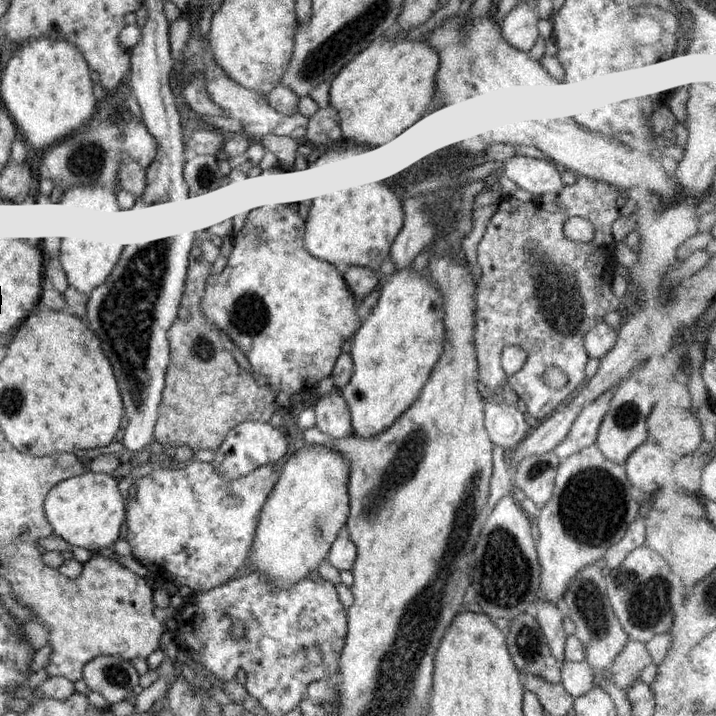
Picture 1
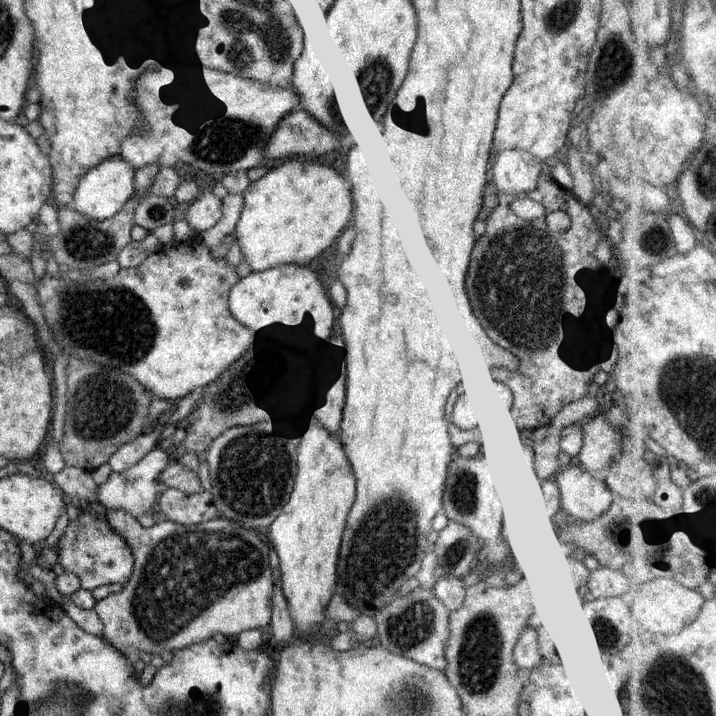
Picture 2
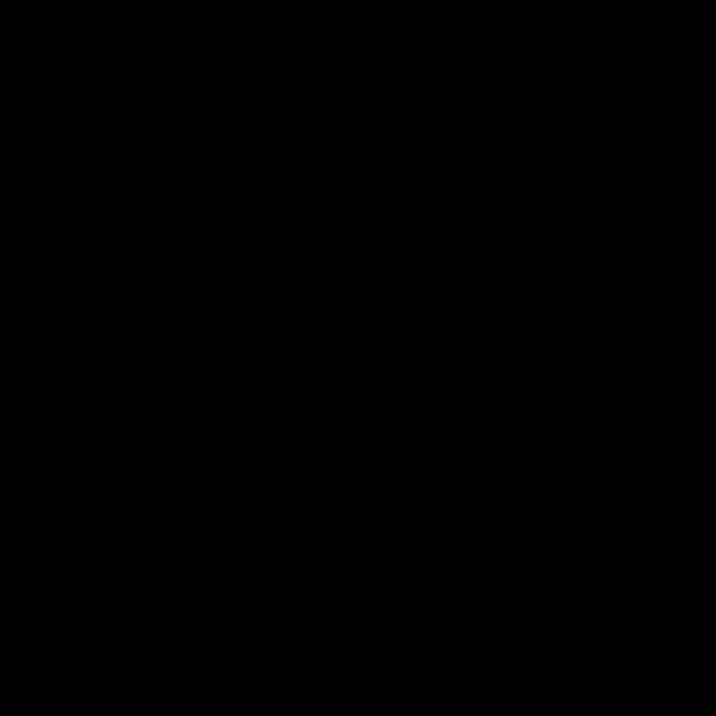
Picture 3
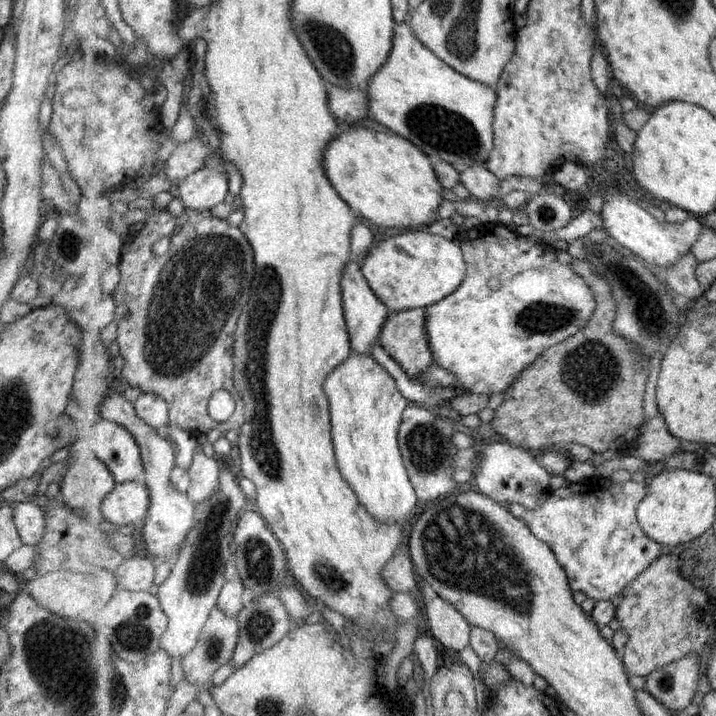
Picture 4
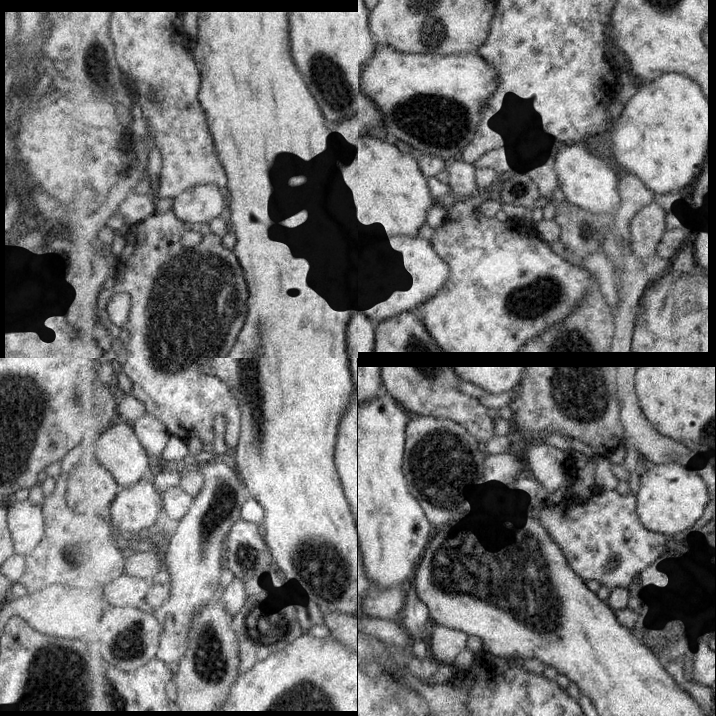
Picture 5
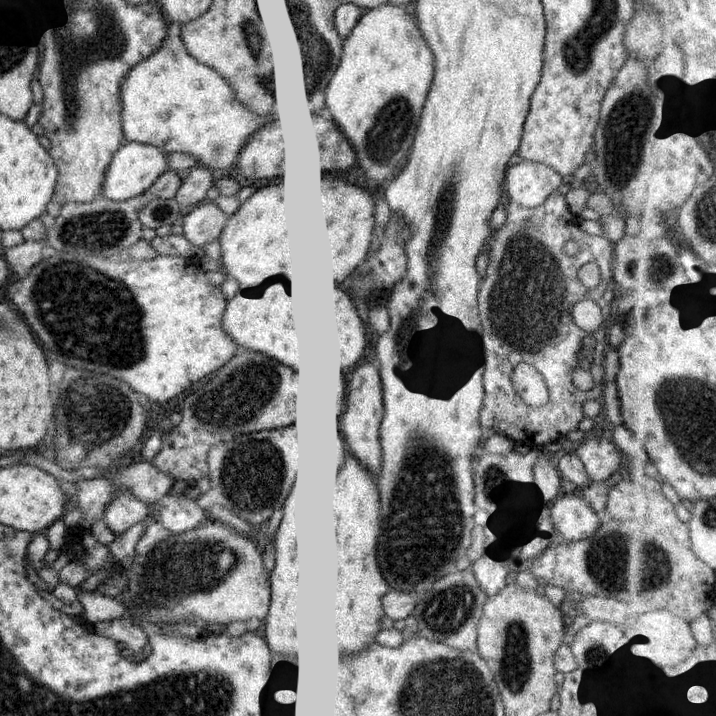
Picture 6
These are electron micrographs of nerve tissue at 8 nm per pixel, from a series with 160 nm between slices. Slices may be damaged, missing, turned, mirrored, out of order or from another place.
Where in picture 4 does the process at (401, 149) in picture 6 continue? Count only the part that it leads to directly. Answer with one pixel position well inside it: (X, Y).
(343, 15)

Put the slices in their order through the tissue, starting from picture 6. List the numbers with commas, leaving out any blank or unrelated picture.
6, 2, 5, 4, 1

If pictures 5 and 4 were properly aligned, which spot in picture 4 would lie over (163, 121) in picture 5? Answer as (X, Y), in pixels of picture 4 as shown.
(175, 104)

